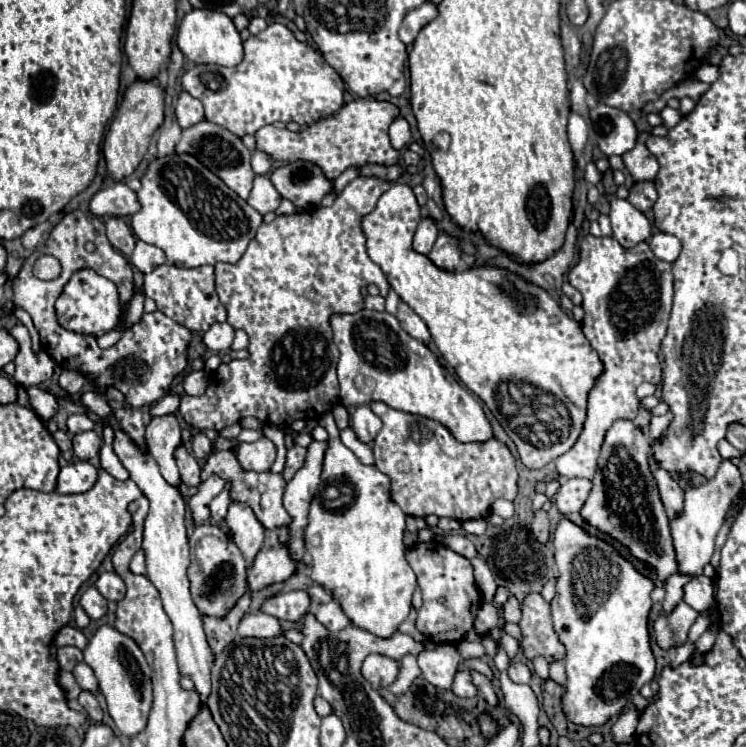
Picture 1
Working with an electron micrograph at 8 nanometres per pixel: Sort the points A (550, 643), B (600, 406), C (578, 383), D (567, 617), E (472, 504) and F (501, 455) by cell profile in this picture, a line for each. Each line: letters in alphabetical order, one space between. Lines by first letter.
A
B
C
D
E F

